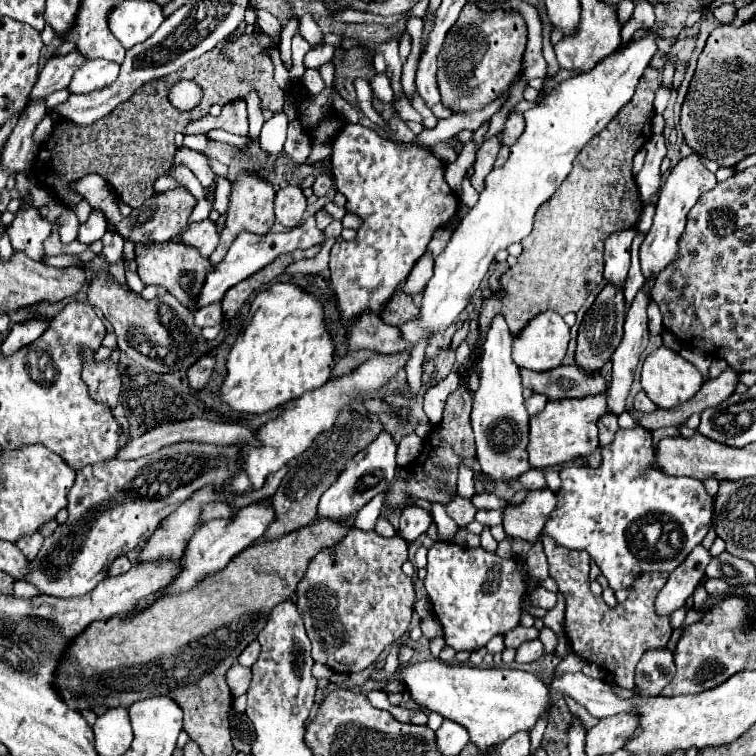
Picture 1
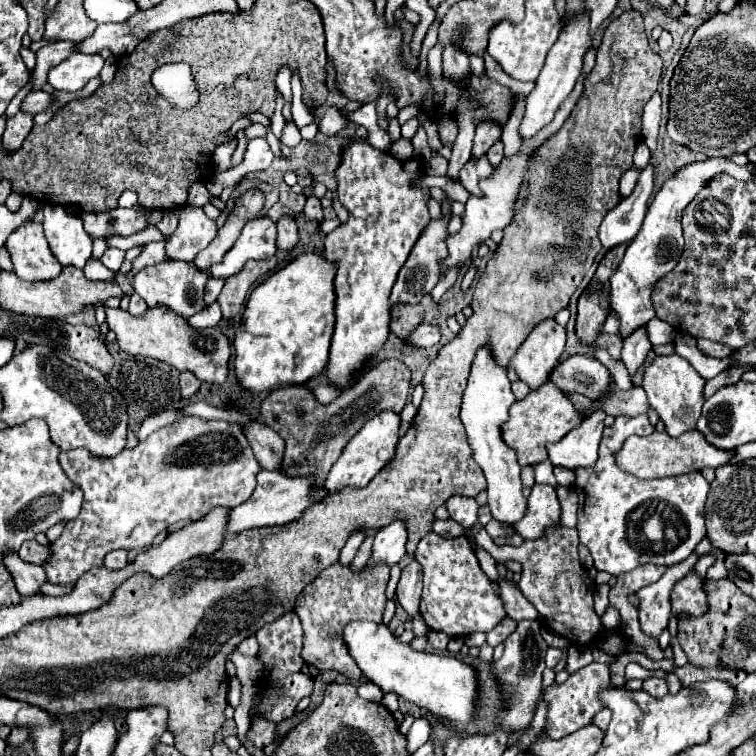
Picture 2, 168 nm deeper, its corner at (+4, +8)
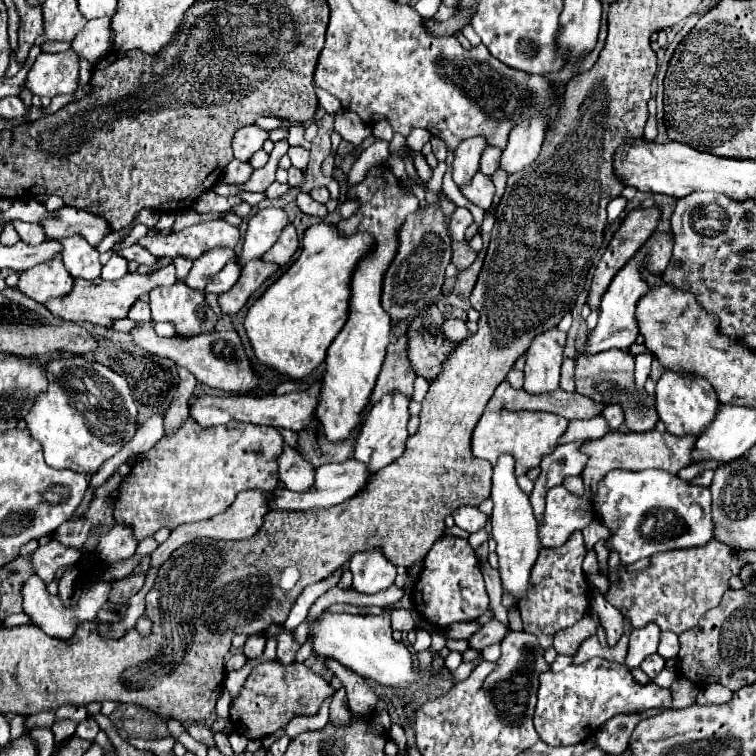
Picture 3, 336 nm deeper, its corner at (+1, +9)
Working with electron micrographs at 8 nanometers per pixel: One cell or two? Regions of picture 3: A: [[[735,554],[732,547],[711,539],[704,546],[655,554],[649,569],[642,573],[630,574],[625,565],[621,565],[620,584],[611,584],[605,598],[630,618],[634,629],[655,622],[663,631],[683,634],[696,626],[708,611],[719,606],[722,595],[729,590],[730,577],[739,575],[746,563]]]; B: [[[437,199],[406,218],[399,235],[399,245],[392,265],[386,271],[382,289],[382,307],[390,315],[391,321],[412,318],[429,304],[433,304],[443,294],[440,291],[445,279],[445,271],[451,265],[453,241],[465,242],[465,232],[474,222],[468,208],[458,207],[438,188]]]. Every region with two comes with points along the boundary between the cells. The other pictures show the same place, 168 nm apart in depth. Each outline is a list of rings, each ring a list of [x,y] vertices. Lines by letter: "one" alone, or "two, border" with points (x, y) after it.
A: one
B: two, border (456, 207), (448, 223), (448, 234), (453, 240)

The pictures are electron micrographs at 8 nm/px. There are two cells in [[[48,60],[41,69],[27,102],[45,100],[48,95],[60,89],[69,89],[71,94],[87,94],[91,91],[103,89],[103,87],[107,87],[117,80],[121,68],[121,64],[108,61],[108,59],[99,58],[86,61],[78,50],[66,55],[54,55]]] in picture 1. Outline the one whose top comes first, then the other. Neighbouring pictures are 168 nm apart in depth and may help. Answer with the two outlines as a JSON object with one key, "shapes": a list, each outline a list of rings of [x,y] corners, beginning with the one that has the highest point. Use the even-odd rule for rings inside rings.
{"shapes":[[[[77,50],[66,55],[54,55],[48,60],[41,69],[27,102],[45,100],[54,91],[67,89],[73,74],[86,59]]],[[[108,59],[85,60],[73,74],[67,89],[71,91],[71,94],[87,94],[103,89],[117,80],[120,68],[121,64],[108,61]]]]}

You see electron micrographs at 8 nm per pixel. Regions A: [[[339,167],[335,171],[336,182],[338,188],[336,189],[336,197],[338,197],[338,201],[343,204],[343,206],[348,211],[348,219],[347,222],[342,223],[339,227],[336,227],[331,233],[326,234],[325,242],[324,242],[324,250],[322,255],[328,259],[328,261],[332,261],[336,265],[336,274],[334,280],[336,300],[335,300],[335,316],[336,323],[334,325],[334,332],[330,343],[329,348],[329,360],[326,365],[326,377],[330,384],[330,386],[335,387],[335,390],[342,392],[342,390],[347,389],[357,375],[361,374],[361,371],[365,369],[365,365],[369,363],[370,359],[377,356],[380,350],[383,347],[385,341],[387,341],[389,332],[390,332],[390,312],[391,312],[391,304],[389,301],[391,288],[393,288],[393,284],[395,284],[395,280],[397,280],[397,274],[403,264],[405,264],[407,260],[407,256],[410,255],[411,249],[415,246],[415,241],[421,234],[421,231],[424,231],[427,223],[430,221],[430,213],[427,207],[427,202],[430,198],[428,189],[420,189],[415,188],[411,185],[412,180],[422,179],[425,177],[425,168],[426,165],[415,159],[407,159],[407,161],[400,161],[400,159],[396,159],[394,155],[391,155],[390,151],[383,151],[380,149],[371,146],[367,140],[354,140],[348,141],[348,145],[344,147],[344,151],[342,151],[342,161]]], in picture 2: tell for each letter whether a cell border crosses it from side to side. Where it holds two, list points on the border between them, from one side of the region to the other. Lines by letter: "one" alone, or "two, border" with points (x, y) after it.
A: one

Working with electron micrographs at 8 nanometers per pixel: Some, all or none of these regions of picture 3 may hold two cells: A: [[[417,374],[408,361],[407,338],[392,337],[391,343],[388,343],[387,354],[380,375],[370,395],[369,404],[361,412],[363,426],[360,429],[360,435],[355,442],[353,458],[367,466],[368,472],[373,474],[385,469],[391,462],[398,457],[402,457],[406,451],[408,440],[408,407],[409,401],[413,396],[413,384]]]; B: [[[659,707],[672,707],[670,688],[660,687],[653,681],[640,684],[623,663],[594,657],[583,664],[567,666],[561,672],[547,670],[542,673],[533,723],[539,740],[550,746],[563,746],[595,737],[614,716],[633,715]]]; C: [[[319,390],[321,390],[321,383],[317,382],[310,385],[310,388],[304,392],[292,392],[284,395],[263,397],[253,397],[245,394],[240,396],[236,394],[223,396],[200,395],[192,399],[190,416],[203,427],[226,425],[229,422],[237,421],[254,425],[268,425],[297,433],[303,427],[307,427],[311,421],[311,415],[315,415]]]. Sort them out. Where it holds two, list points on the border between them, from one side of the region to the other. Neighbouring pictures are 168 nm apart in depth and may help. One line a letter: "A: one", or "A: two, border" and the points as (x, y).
A: two, border (409, 400), (399, 392), (387, 393), (367, 412), (363, 419)
B: one
C: one

